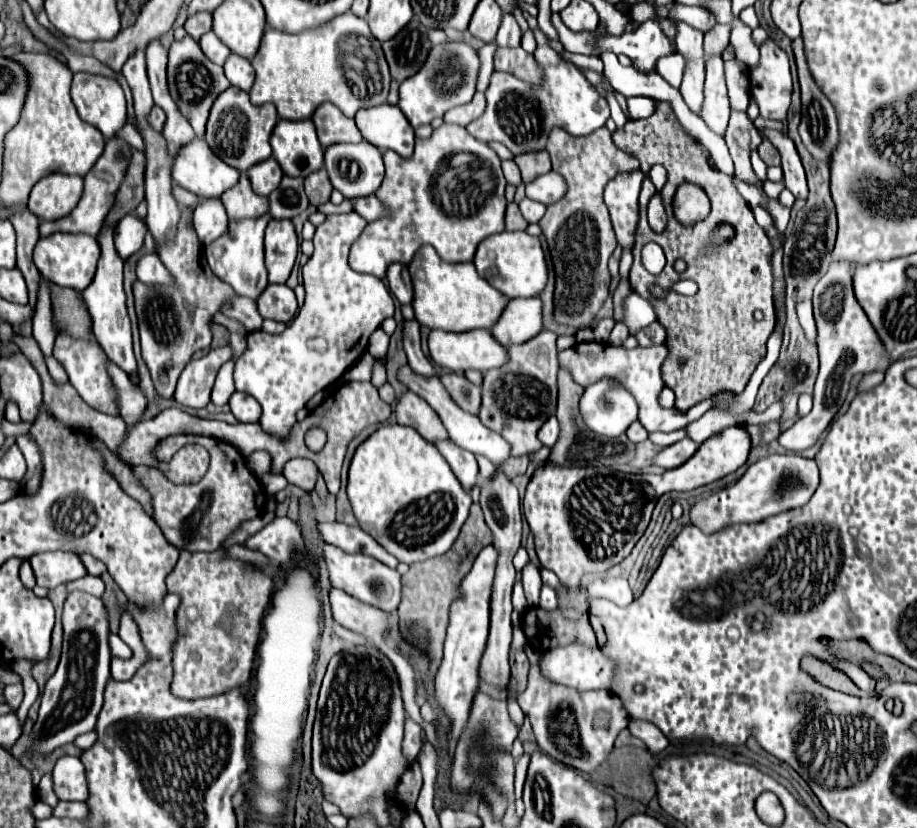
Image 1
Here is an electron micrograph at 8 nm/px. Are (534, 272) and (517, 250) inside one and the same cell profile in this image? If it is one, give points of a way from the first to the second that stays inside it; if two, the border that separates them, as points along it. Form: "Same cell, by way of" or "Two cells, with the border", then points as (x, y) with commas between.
Same cell, by way of (525, 263)

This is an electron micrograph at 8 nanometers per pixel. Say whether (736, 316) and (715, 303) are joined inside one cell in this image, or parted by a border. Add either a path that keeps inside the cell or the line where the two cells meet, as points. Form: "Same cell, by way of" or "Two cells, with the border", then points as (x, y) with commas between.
Same cell, by way of (737, 316), (737, 305)

